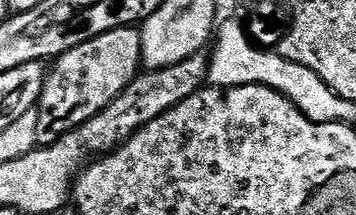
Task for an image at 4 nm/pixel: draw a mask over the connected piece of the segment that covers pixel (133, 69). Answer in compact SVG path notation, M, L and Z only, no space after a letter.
M135 26L102 33L59 56L47 72L38 104L38 144L57 143L66 133L78 129L124 92L142 71L142 41Z

